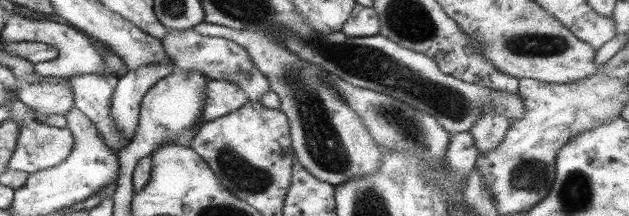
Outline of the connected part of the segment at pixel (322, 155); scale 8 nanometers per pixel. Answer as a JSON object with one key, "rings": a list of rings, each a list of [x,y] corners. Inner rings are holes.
{"rings":[[[204,21],[197,23],[192,30],[202,36],[226,38],[246,50],[254,67],[266,77],[270,91],[278,95],[279,110],[287,117],[290,145],[296,161],[317,181],[335,187],[348,179],[374,172],[382,162],[382,151],[360,122],[360,116],[350,110],[332,86],[318,78],[328,75],[328,72],[298,58],[262,31],[235,30]]]}

